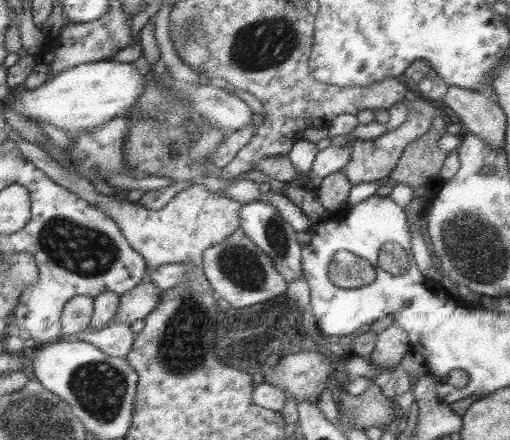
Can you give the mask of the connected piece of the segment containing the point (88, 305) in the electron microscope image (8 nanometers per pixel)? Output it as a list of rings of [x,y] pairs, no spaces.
[[[74,296],[64,305],[60,317],[60,336],[78,333],[89,326],[93,311],[93,298]]]

